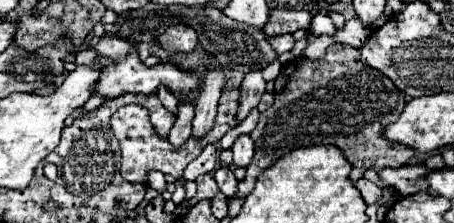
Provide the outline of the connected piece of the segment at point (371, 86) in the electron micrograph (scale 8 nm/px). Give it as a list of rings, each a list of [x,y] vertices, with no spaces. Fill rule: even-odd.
[[[332,44],[320,60],[296,58],[282,68],[276,82],[290,84],[290,90],[274,94],[274,104],[260,114],[260,120],[250,134],[256,142],[256,152],[246,170],[246,178],[238,182],[238,196],[248,196],[264,168],[300,146],[338,146],[352,164],[350,180],[354,182],[360,180],[366,170],[380,172],[382,168],[400,168],[414,156],[412,148],[398,146],[384,138],[384,128],[390,122],[396,122],[406,106],[404,94],[390,78],[382,76],[382,72],[362,64],[356,48]]]

